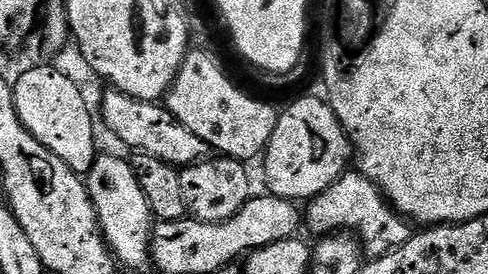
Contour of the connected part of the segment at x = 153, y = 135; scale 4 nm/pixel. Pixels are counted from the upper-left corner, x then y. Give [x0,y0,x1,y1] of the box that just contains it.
[100,88,209,168]

